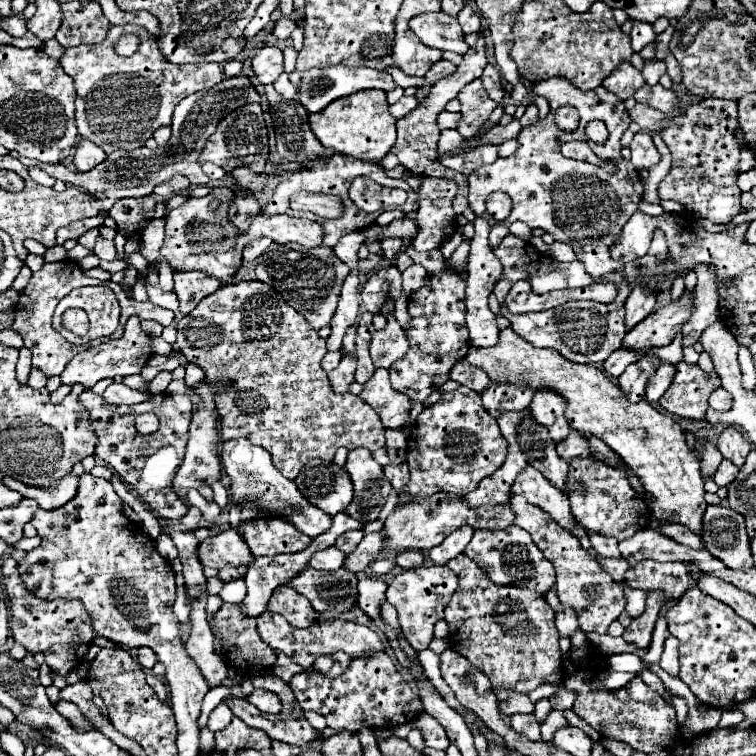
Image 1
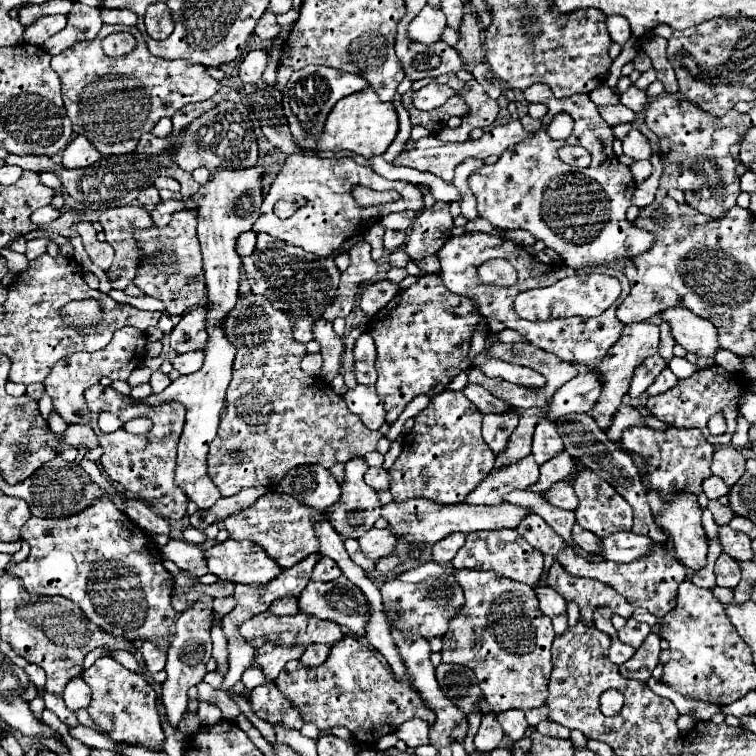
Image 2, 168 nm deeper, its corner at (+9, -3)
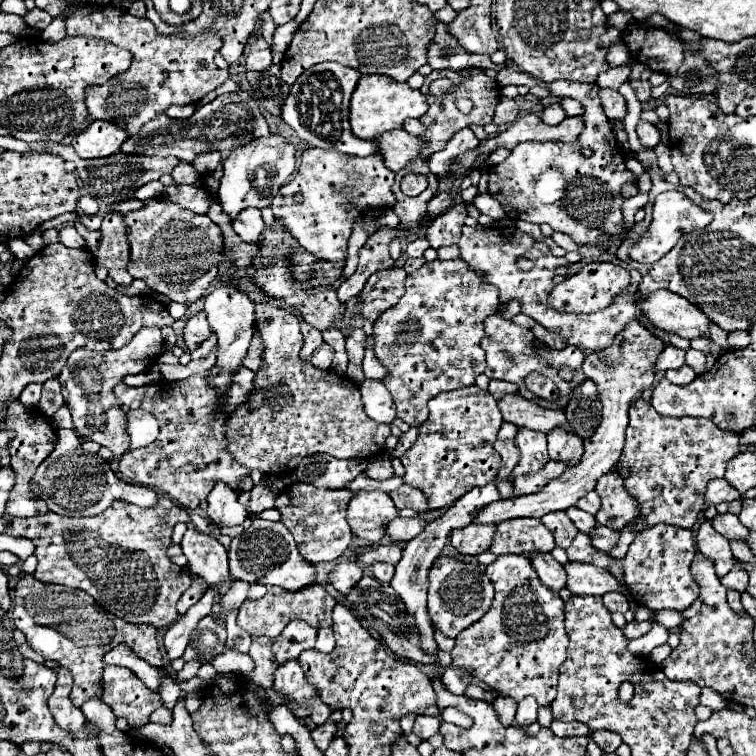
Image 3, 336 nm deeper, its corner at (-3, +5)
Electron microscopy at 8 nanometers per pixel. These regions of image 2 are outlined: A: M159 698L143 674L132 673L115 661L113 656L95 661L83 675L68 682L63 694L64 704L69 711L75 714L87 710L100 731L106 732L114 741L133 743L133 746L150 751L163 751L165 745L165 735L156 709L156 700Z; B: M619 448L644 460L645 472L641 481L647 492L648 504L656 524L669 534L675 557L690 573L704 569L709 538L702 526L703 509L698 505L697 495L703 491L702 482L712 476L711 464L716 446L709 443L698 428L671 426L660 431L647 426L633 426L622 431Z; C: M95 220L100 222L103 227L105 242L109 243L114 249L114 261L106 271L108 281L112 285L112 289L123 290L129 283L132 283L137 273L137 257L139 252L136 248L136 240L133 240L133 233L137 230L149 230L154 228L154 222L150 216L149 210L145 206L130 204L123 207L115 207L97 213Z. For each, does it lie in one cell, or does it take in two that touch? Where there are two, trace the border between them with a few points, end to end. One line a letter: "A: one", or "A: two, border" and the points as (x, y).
A: two, border (81, 676), (91, 691), (87, 709)
B: two, border (647, 492), (650, 489), (656, 491), (664, 498), (675, 492), (691, 492), (696, 496)
C: one

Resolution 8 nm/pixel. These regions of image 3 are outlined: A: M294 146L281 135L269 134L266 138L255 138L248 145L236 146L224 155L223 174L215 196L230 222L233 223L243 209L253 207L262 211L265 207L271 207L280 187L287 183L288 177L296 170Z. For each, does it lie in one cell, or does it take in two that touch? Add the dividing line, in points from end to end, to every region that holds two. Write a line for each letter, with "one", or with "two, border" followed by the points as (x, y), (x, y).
A: one

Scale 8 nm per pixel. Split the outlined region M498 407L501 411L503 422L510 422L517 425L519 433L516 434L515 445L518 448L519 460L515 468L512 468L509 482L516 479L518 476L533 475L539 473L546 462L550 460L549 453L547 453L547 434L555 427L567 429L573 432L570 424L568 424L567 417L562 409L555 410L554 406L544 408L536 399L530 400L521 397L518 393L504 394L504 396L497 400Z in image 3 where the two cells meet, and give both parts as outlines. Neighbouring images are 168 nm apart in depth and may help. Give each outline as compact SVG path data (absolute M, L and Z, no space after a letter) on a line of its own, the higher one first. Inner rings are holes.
M518 393L504 394L497 400L503 422L523 426L531 431L548 434L555 427L573 432L562 409L555 410L554 406L544 408L536 399L521 397Z
M521 426L519 433L516 434L515 445L518 448L519 460L510 472L509 482L518 476L539 473L550 460L549 453L547 453L547 434L545 433L531 431Z

